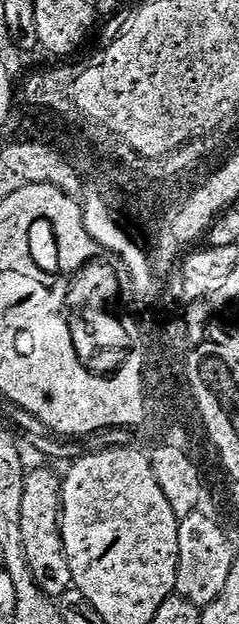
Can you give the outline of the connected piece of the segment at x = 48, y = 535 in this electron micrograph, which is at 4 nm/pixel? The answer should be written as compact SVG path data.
M51 469L26 470L21 491L21 543L25 547L25 559L29 563L29 571L48 597L58 599L67 589L72 588L71 572L67 556L63 550L63 536L59 530L59 518L61 516L61 477Z

